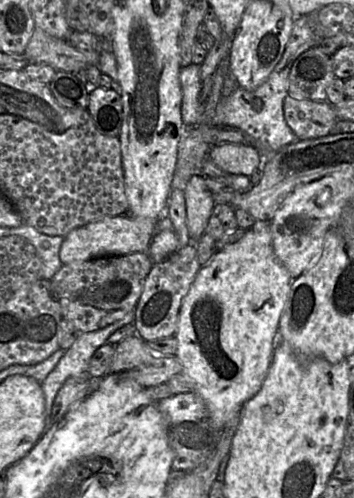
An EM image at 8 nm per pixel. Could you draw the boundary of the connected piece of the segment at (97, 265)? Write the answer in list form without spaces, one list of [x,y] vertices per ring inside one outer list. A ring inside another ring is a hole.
[[[147,252],[63,265],[50,280],[52,295],[61,306],[64,319],[71,321],[80,332],[95,331],[134,311],[152,267]]]

